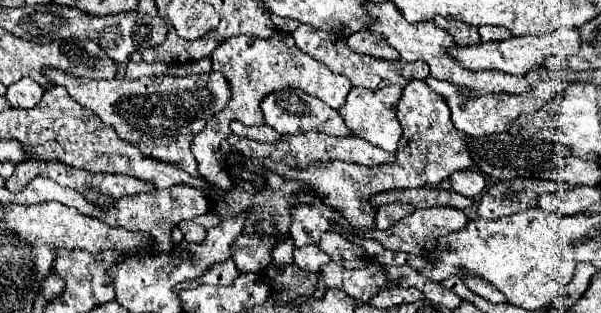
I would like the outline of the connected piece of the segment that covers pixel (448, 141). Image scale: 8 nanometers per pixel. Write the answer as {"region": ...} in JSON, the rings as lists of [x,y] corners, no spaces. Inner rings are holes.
{"region":[[[413,79],[405,89],[403,97],[397,105],[397,117],[403,129],[399,149],[395,151],[395,161],[379,167],[355,165],[347,161],[331,161],[331,163],[309,163],[305,169],[295,169],[285,163],[273,161],[269,157],[257,159],[263,169],[271,169],[281,177],[291,177],[303,181],[303,185],[311,187],[321,203],[331,207],[335,213],[345,217],[355,231],[371,231],[375,229],[377,209],[371,205],[371,197],[391,189],[413,189],[425,187],[433,183],[441,183],[453,171],[469,169],[475,165],[469,147],[469,135],[459,133],[451,121],[449,107],[443,97],[431,91],[425,81]]]}

